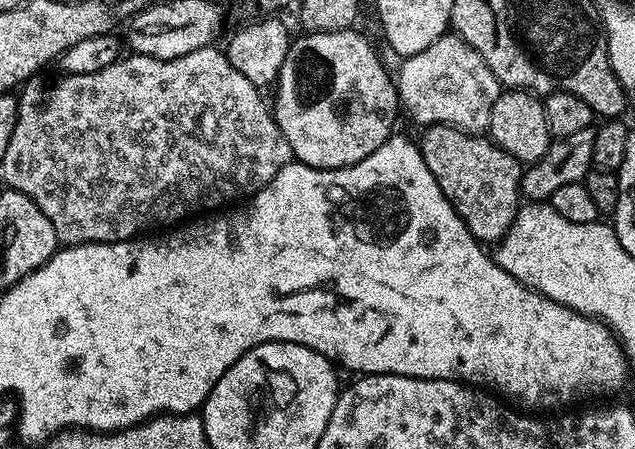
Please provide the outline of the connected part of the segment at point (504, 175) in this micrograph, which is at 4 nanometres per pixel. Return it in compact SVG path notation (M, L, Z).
M428 125L422 130L423 138L417 144L425 159L425 167L433 171L433 179L437 179L437 187L449 199L449 203L457 211L457 215L469 227L469 231L481 243L498 243L509 231L513 219L521 208L521 186L524 166L514 157L495 144L490 136L477 133L466 133L464 129L454 129L452 125Z

